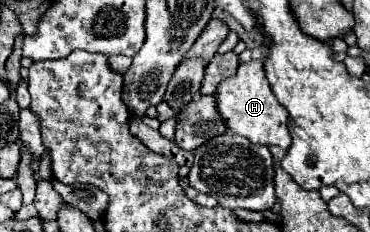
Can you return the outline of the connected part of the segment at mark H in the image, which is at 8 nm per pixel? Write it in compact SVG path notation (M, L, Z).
M261 59L241 63L237 73L219 85L219 91L215 93L215 97L217 97L217 107L223 115L223 121L227 123L231 133L247 137L249 141L261 143L267 147L277 145L283 151L289 149L291 135L289 135L289 127L287 127L287 111L273 95L269 83L267 83L265 65Z

